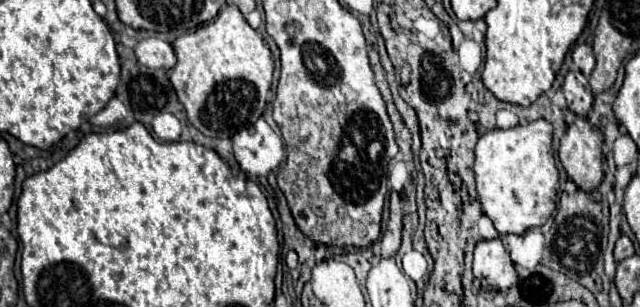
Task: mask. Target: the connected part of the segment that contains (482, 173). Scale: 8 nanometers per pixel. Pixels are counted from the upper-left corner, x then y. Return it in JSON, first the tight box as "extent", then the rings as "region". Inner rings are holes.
{"extent":[474,119,558,235],"region":[[[538,119],[528,125],[516,125],[506,131],[504,129],[488,131],[478,139],[476,145],[474,175],[476,175],[476,189],[480,195],[482,211],[492,219],[500,235],[508,235],[508,233],[522,235],[530,227],[544,225],[556,207],[554,199],[556,199],[556,183],[558,183],[558,169],[554,165],[554,153],[552,153],[552,125],[546,119]]]}

